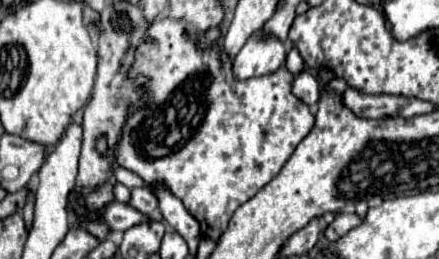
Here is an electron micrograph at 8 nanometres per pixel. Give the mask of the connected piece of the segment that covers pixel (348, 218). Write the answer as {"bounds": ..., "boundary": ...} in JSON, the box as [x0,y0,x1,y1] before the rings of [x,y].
{"bounds":[324,212,360,242],"boundary":[[[338,212],[338,216],[334,218],[334,222],[326,228],[324,236],[330,240],[330,242],[336,242],[338,238],[342,238],[344,234],[348,234],[348,230],[360,226],[360,218],[356,214],[348,214],[348,212]]]}

